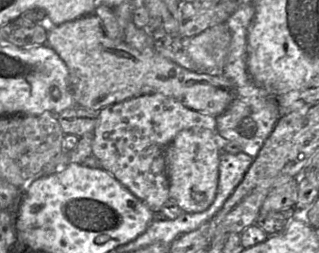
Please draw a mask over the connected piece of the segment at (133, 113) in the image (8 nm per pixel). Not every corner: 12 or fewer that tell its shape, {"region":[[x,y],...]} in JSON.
{"region":[[160,94],[98,110],[92,155],[156,215],[165,150],[216,117]]}

